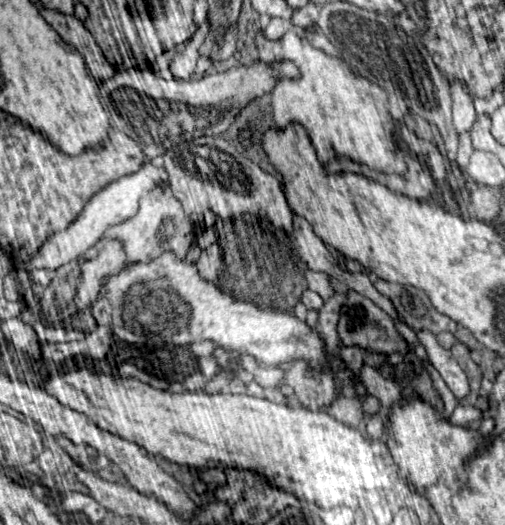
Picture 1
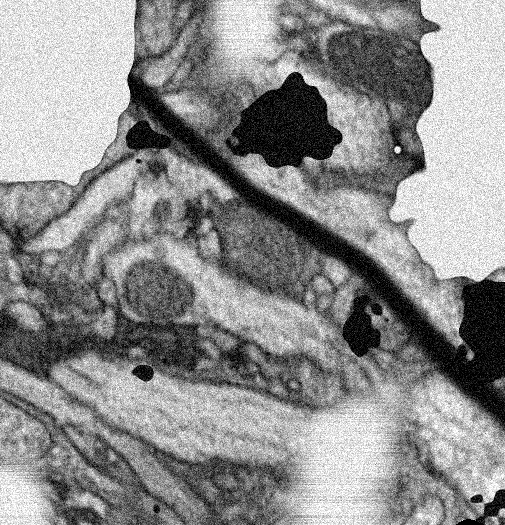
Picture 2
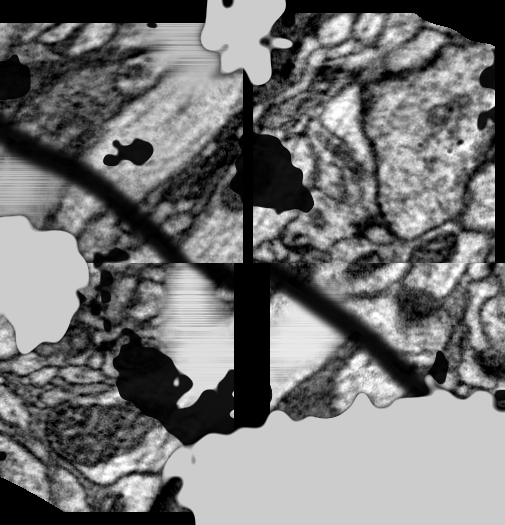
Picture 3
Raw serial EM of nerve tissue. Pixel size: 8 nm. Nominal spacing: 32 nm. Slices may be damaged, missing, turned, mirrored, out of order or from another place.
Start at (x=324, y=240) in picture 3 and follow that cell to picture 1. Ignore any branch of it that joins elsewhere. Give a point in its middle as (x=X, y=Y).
(x=161, y=225)

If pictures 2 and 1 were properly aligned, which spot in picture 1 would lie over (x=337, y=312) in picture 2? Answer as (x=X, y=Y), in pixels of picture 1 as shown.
(x=326, y=323)

